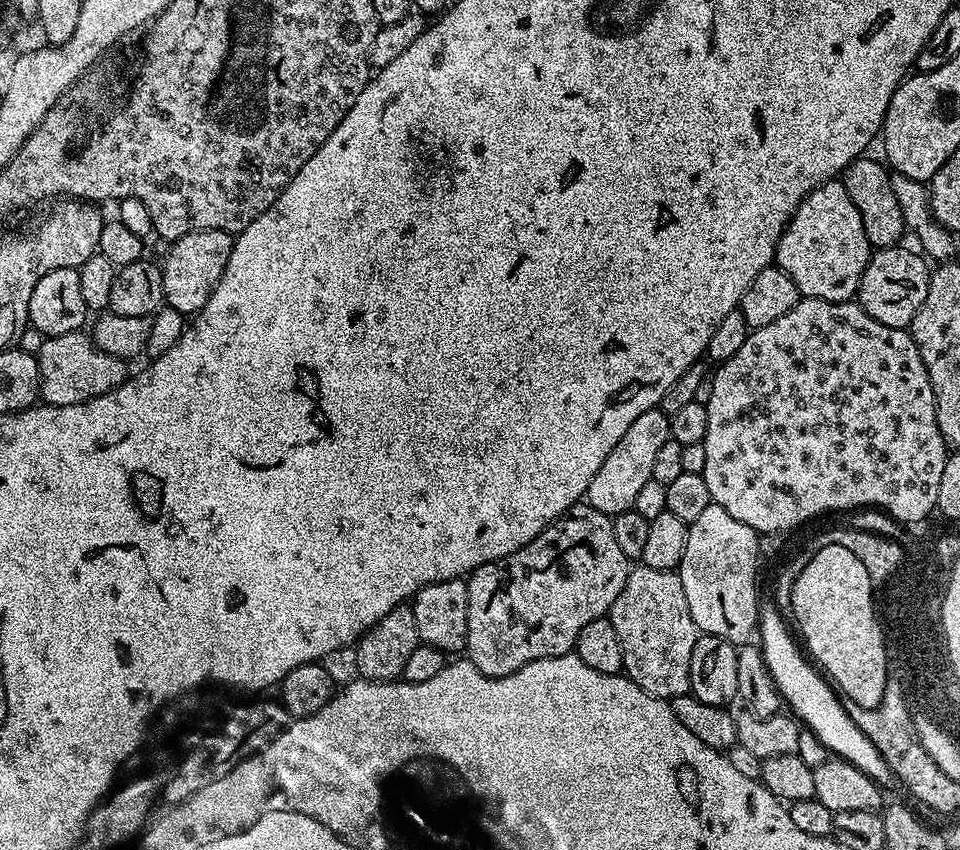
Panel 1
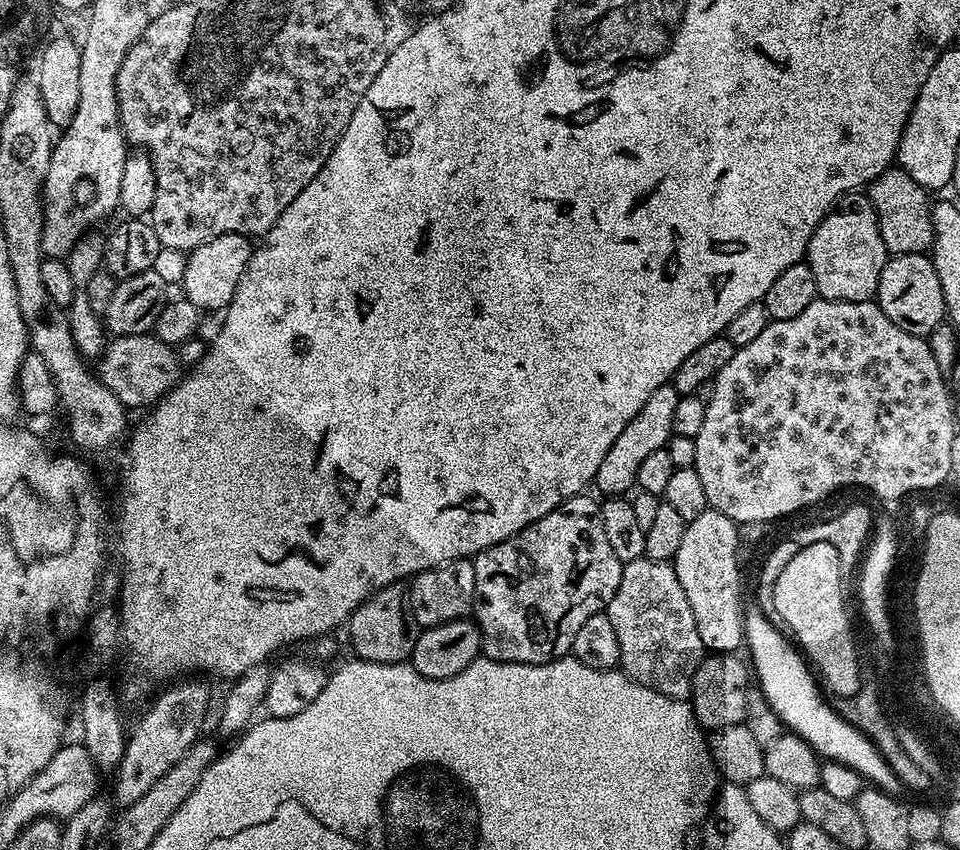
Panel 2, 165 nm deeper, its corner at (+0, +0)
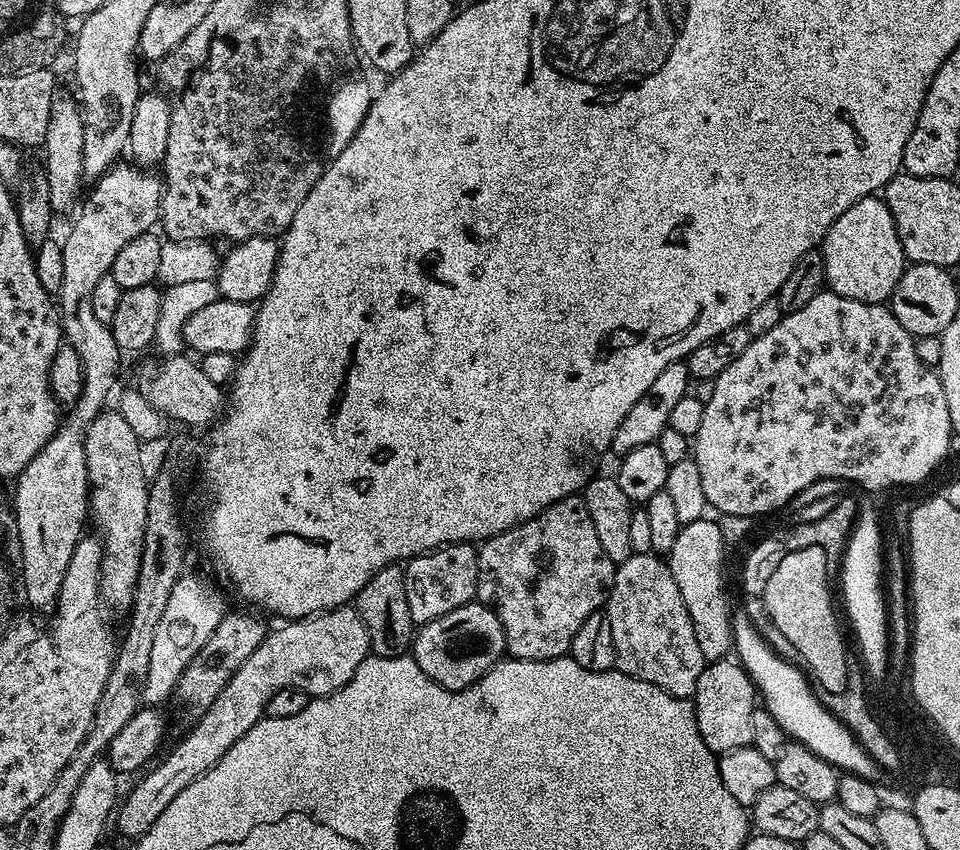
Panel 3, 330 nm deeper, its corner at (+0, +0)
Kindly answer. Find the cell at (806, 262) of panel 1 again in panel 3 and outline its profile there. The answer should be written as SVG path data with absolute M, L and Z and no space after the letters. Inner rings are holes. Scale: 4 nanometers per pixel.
M876 194L854 202L846 214L836 219L824 236L822 251L827 291L867 304L891 301L894 286L898 286L898 278L902 278L906 267L904 247L898 238L894 218Z

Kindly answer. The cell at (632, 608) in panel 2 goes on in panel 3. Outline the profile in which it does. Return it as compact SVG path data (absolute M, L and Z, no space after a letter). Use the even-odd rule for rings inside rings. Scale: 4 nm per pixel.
M633 554L619 564L612 578L612 587L608 589L606 615L610 622L610 635L614 637L615 671L650 682L671 696L695 697L698 678L706 661L698 647L698 638L694 638L694 626L690 622L686 602L682 602L678 582L674 582L674 574L670 574L667 563L659 555Z

